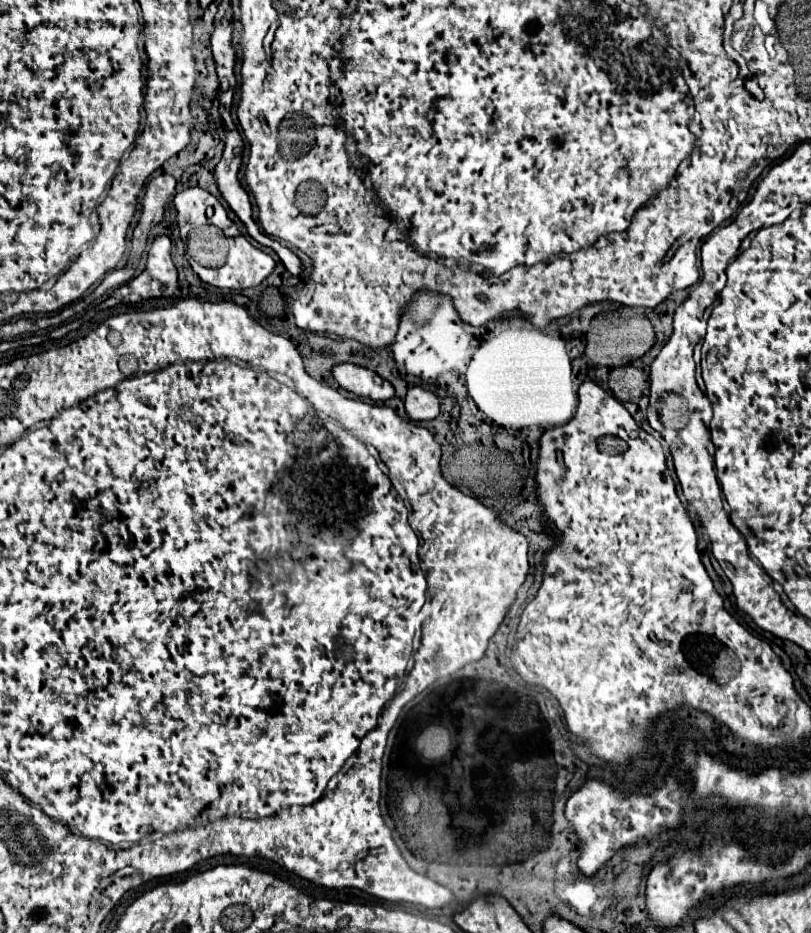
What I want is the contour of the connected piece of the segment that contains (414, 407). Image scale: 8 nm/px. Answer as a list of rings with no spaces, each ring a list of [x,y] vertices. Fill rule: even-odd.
[[[413,387],[407,391],[405,411],[411,421],[431,421],[439,415],[439,397],[421,387]]]

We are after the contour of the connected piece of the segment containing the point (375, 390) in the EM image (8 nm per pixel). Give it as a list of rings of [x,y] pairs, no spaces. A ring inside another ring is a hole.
[[[341,363],[333,367],[333,377],[345,391],[363,399],[387,401],[395,395],[395,389],[389,381],[383,381],[377,373],[353,363]]]

